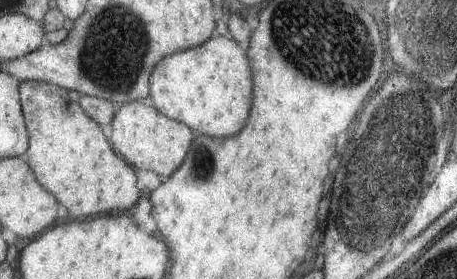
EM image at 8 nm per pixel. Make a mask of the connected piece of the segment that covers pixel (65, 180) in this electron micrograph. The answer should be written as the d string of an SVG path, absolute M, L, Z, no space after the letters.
M27 80L20 85L20 96L30 135L27 161L41 185L56 195L69 215L88 219L131 209L140 202L142 191L138 186L137 169L115 151L104 128L85 111L80 102L71 101L68 89L52 83Z

